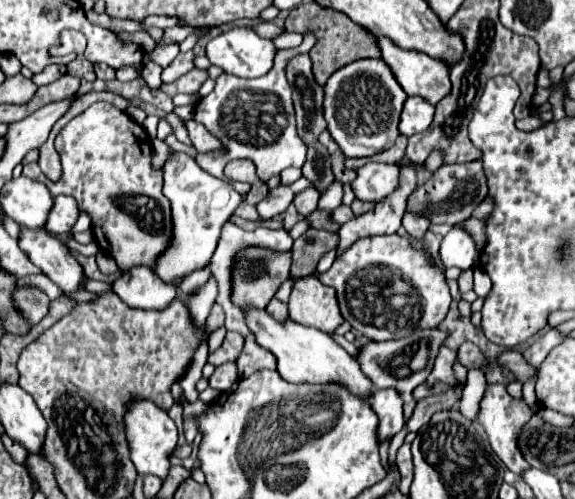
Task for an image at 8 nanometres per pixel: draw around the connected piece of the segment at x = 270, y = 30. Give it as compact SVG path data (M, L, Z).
M260 22L260 24L256 24L256 26L252 26L260 36L264 36L264 38L278 38L284 30L282 28L278 28L274 22Z

